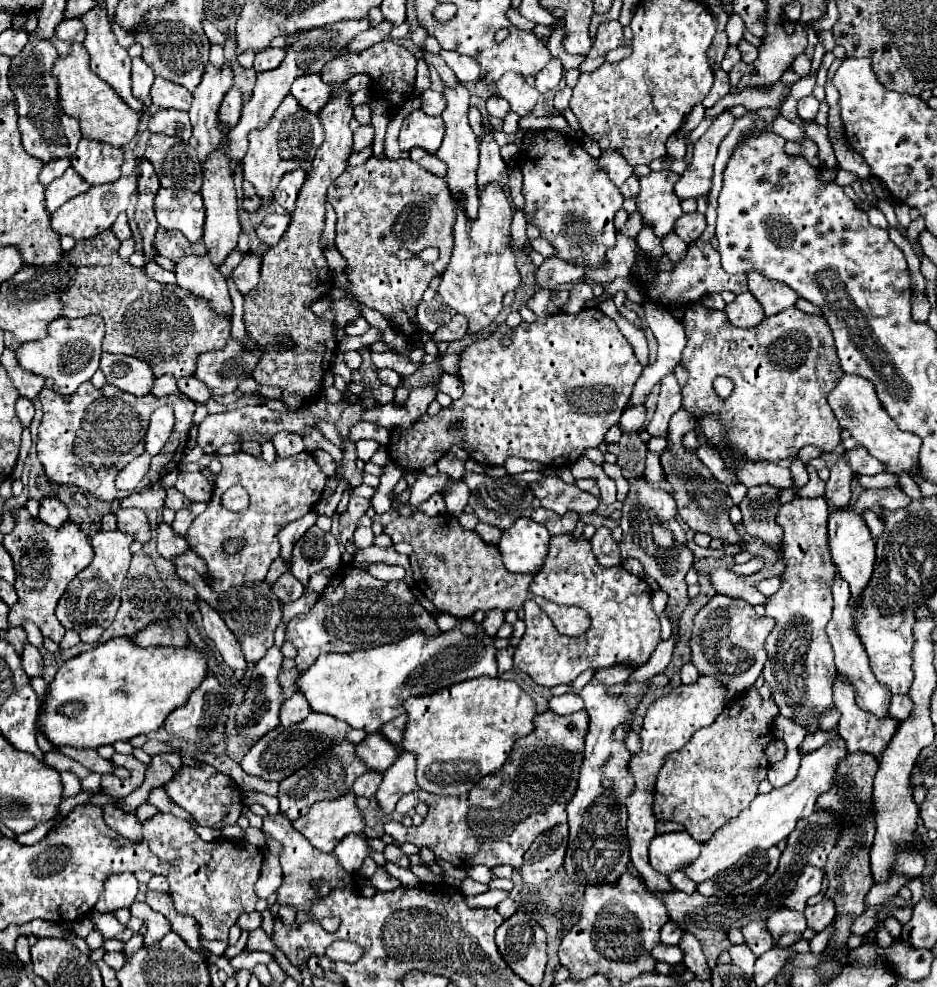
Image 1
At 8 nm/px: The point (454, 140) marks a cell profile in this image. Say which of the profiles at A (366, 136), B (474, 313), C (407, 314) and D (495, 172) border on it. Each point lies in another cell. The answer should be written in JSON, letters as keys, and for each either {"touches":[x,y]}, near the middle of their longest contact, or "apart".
{"A":"apart","B":{"touches":[477,211]},"C":{"touches":[449,191]},"D":{"touches":[477,167]}}

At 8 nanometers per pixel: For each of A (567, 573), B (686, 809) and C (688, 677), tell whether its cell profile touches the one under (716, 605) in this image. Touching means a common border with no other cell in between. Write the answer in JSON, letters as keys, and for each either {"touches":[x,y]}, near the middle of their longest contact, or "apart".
{"A":"apart","B":{"touches":[739,697]},"C":{"touches":[695,668]}}

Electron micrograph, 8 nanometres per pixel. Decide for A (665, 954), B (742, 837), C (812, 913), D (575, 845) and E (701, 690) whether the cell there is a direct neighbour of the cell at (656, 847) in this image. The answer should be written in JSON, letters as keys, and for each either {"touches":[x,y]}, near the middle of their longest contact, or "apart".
{"A":"apart","B":{"touches":[695,859]},"C":"apart","D":"apart","E":{"touches":[648,860]}}

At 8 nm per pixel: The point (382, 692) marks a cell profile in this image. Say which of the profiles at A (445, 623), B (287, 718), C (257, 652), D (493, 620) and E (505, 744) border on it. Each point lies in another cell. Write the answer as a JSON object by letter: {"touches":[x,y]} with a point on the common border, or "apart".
{"A":{"touches":[453,628]},"B":{"touches":[306,699]},"C":"apart","D":{"touches":[486,631]},"E":{"touches":[444,688]}}

